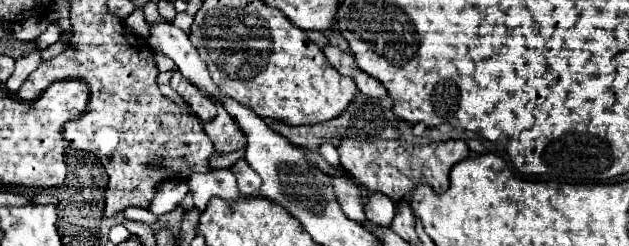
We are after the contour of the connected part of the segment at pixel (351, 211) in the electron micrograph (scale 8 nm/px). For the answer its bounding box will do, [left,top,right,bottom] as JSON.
[328,176,366,222]

